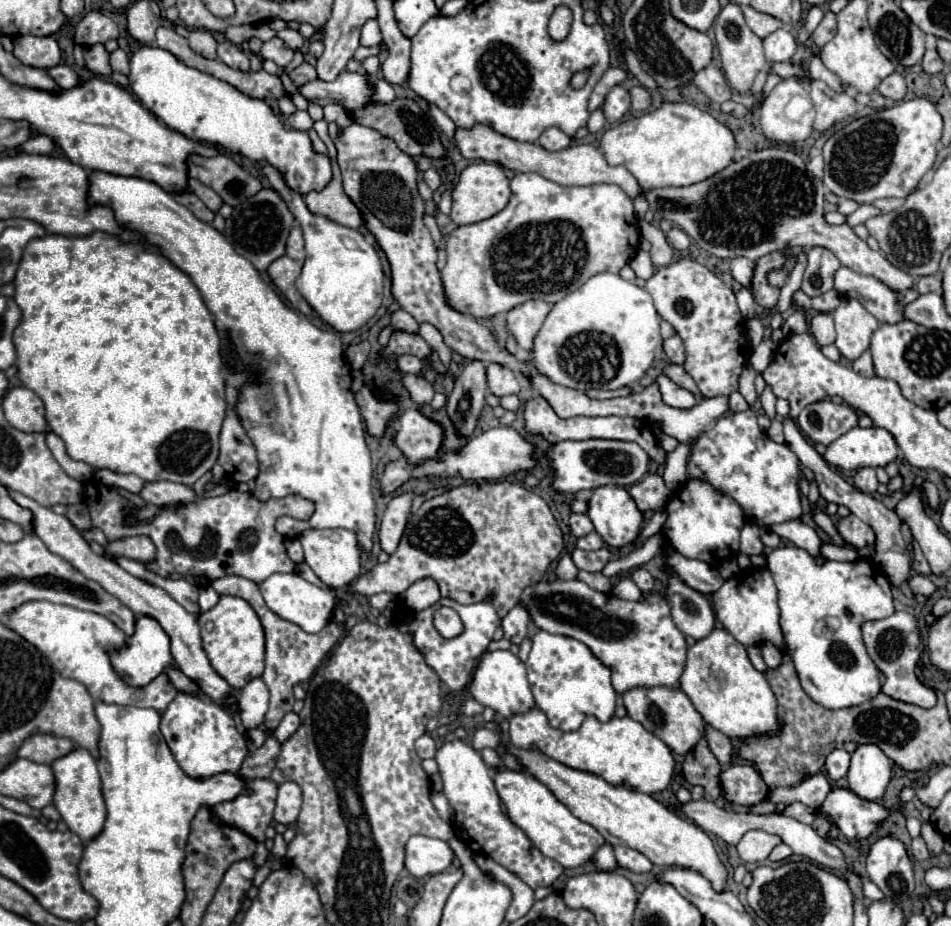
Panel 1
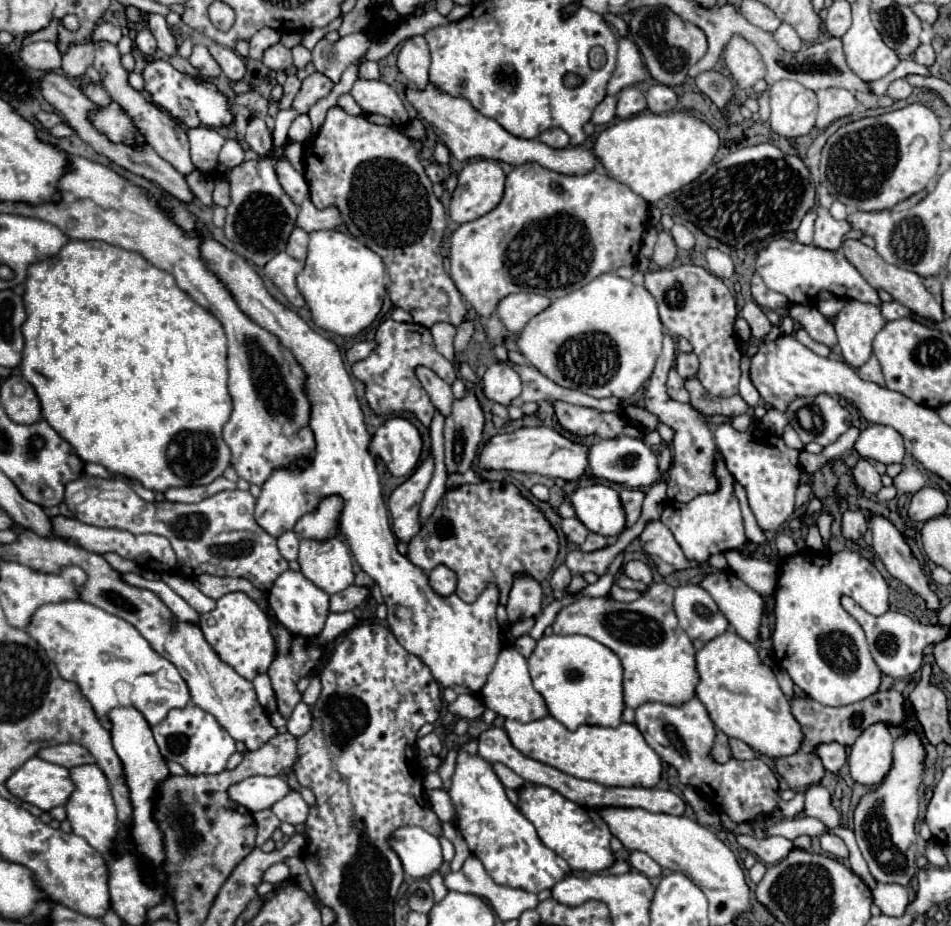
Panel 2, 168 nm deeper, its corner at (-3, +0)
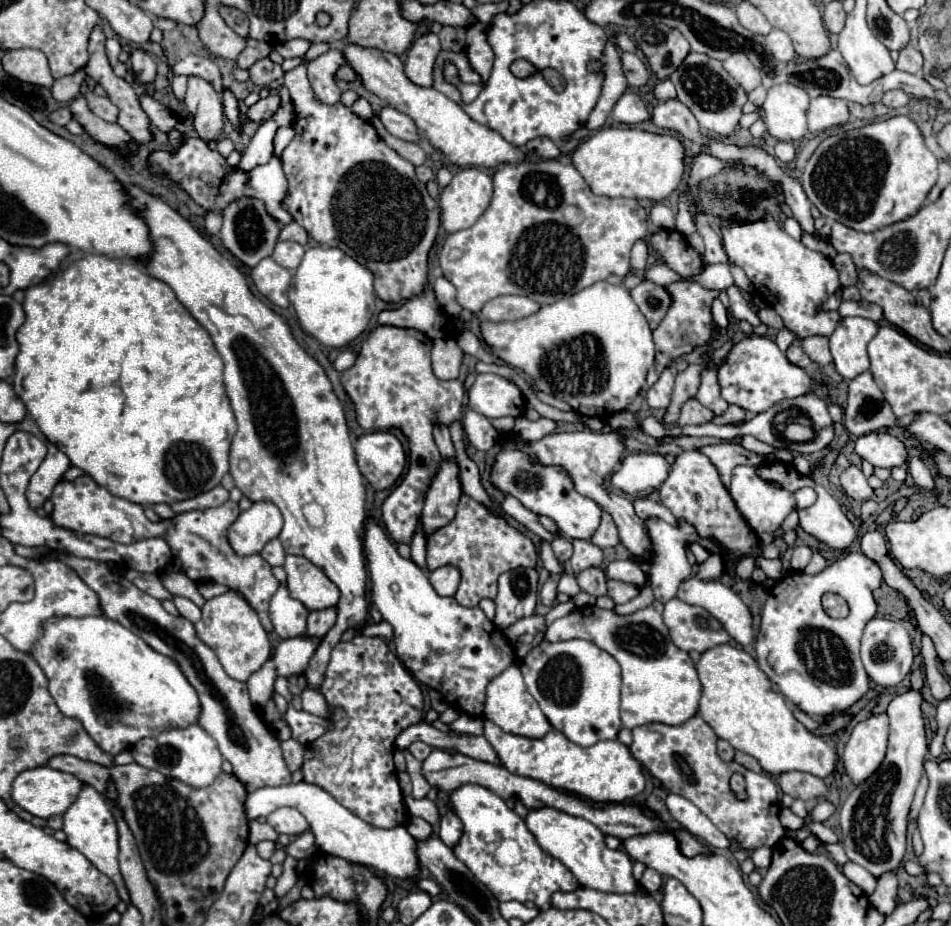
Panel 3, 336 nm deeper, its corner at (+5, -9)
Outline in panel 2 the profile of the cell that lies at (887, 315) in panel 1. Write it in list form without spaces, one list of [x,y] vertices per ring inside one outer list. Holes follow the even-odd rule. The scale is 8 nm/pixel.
[[[771,240],[767,248],[759,250],[757,258],[757,274],[763,278],[763,282],[775,290],[781,292],[789,298],[791,304],[803,304],[803,306],[813,306],[813,300],[817,300],[817,294],[821,288],[829,290],[837,298],[851,298],[859,302],[869,302],[875,306],[881,306],[881,298],[877,290],[857,272],[855,266],[841,254],[821,250],[815,246],[803,246],[799,242],[789,242],[789,240]]]

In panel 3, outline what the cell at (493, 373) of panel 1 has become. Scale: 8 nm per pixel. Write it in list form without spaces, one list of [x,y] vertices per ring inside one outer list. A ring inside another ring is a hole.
[[[479,373],[467,395],[469,409],[485,415],[487,419],[507,415],[519,417],[525,411],[525,399],[519,387],[493,373]]]

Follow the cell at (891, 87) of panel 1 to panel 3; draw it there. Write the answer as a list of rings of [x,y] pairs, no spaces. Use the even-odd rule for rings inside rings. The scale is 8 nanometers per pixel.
[[[893,89],[893,91],[885,93],[881,101],[883,101],[887,107],[903,107],[903,105],[909,103],[909,95],[907,95],[905,91],[901,91],[901,89]]]

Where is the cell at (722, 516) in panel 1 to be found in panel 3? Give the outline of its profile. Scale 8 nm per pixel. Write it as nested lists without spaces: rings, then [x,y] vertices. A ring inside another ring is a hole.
[[[651,517],[651,519],[645,519],[645,527],[647,527],[647,533],[649,533],[649,539],[651,539],[651,553],[649,553],[647,559],[641,559],[641,557],[629,557],[629,559],[635,561],[641,567],[641,571],[647,575],[651,589],[655,593],[655,599],[661,601],[661,603],[673,599],[677,589],[679,589],[679,583],[685,581],[691,575],[691,565],[689,565],[687,555],[685,555],[691,541],[699,541],[703,547],[707,547],[715,553],[721,553],[721,547],[715,541],[701,539],[695,533],[695,529],[691,525],[687,525],[685,521],[681,521],[681,527],[673,527],[673,525],[669,525],[669,523],[665,523],[657,517]]]

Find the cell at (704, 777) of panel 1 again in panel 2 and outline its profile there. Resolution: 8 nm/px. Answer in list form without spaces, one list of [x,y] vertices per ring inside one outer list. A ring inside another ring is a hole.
[[[719,730],[717,736],[715,736],[715,744],[711,748],[711,758],[717,762],[717,764],[725,764],[729,758],[731,758],[731,750],[729,750],[729,744],[727,744],[727,736]]]

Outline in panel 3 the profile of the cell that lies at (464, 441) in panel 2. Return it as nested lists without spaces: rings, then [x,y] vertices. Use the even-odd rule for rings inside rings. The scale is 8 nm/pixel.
[[[443,461],[439,473],[433,477],[421,513],[421,525],[425,537],[433,535],[437,529],[445,527],[455,517],[457,503],[461,497],[461,485],[457,481],[457,475],[459,467]]]

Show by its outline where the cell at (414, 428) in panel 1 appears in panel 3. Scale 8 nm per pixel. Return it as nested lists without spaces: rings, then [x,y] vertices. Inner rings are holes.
[[[385,431],[361,435],[355,443],[355,455],[363,477],[373,489],[389,489],[403,473],[405,451],[399,439]]]

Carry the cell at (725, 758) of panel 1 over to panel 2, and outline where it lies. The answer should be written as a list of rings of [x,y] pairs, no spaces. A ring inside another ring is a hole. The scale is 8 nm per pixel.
[[[731,738],[729,746],[731,746],[733,758],[737,758],[737,760],[751,760],[751,758],[755,758],[755,750],[751,746],[747,746],[745,742],[741,742],[741,740]]]

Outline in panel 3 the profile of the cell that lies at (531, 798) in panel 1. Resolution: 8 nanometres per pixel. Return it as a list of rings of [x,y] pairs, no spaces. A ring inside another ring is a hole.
[[[543,807],[543,809],[531,809],[525,825],[529,831],[535,835],[539,845],[559,859],[567,869],[579,879],[583,887],[591,887],[603,893],[637,893],[641,891],[639,881],[633,877],[633,861],[623,849],[609,849],[605,845],[605,835],[589,821],[581,817],[567,815],[563,811],[557,811],[553,807]]]

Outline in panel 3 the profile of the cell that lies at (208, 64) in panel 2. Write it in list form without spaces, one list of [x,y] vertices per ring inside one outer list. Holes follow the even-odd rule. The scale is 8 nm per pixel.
[[[189,77],[185,107],[193,115],[195,131],[201,139],[215,141],[223,133],[221,95],[201,77]]]

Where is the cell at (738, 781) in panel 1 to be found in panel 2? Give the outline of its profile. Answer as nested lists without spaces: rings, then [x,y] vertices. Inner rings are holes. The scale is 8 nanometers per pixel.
[[[697,698],[679,706],[645,702],[635,710],[635,726],[641,730],[647,744],[679,772],[681,784],[703,790],[703,796],[733,822],[753,822],[757,814],[771,814],[775,808],[779,800],[779,782],[775,772],[763,760],[755,758],[755,762],[741,762],[734,759],[727,764],[711,760],[709,750],[713,746],[715,726]]]

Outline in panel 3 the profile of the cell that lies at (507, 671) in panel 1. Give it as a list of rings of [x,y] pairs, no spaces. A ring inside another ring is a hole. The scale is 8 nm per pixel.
[[[517,665],[507,667],[501,675],[497,675],[489,683],[489,687],[487,687],[487,701],[485,701],[485,713],[483,715],[485,715],[485,719],[489,719],[495,725],[499,725],[505,733],[513,733],[513,735],[541,739],[545,733],[551,731],[551,725],[549,725],[547,717],[543,715],[543,711],[539,709],[537,701],[527,693],[523,675],[521,675]]]

